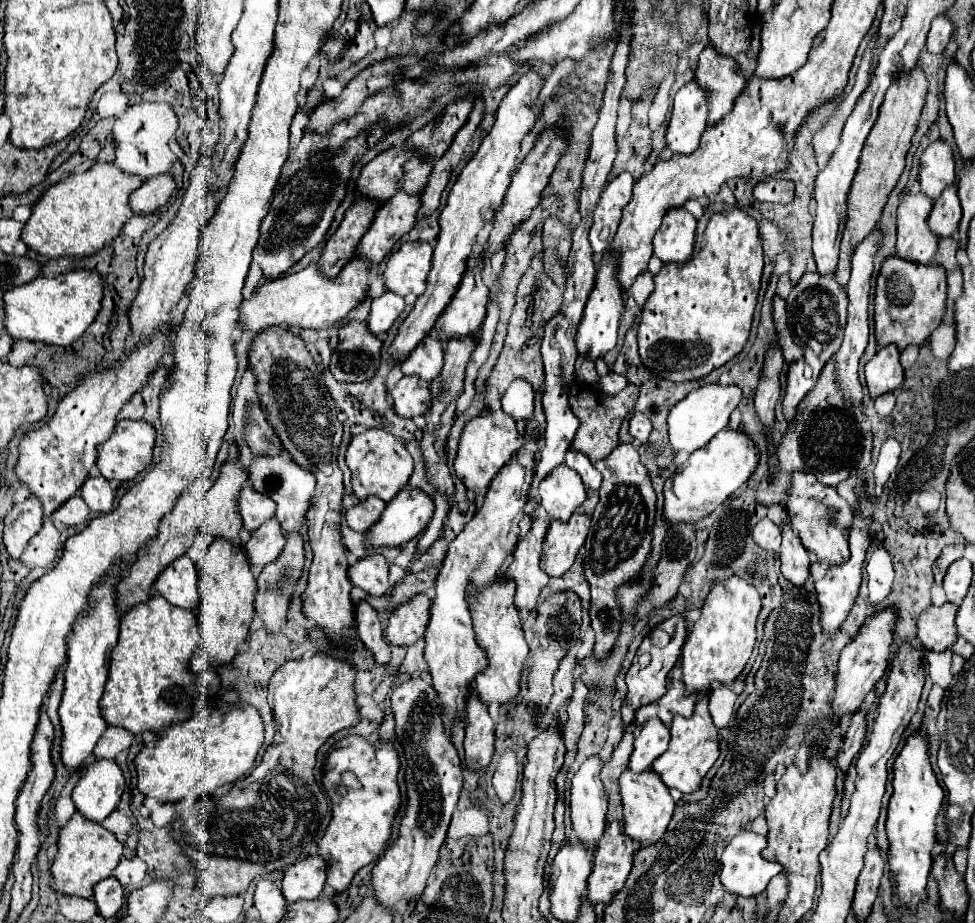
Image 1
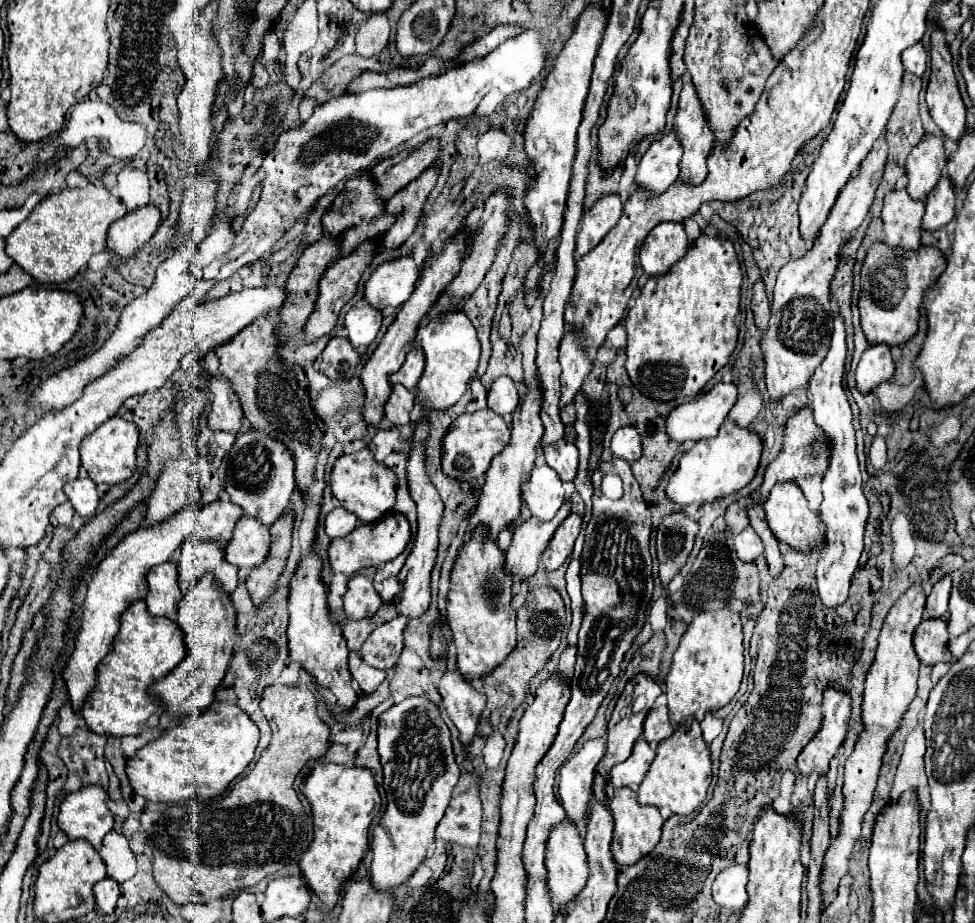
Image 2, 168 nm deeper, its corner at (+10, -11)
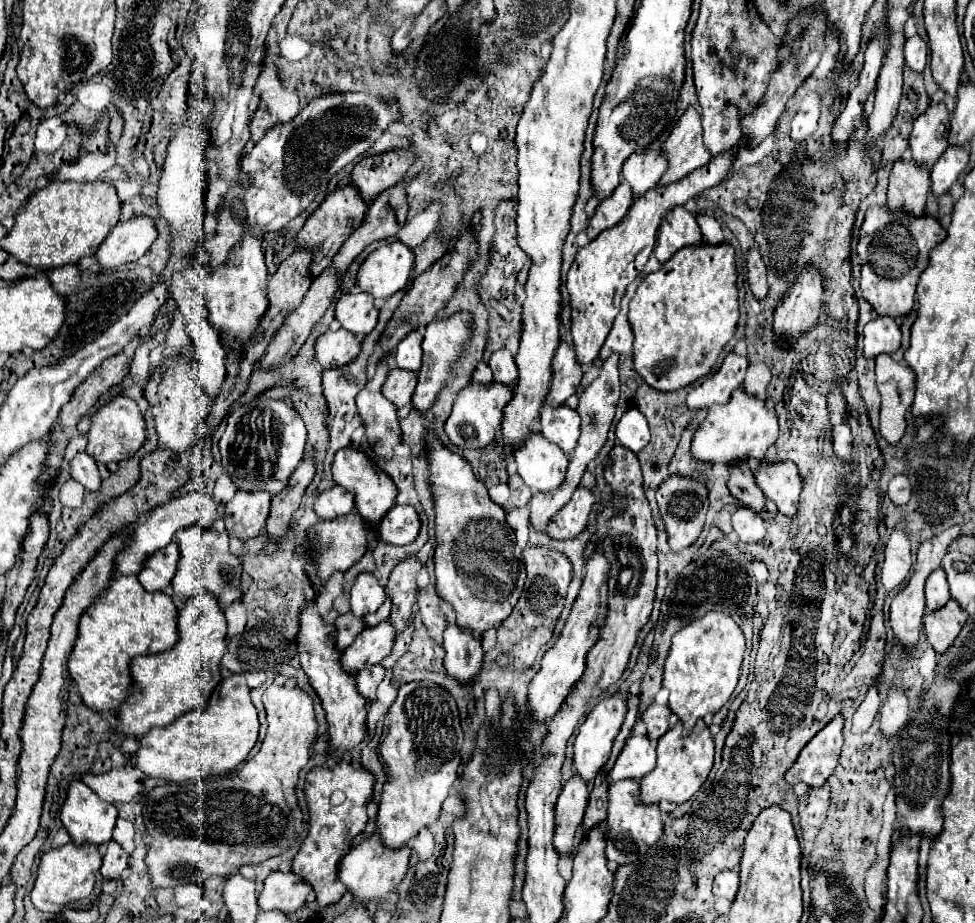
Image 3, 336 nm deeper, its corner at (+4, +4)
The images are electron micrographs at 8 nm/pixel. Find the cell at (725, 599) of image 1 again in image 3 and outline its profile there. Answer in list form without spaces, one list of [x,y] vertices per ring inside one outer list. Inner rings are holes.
[[[709,612],[709,616],[703,616],[701,620],[693,620],[691,624],[687,624],[687,628],[679,630],[673,636],[673,644],[671,644],[669,656],[665,660],[665,670],[663,670],[663,688],[669,690],[671,712],[677,714],[679,720],[683,722],[683,736],[691,734],[699,718],[703,718],[705,714],[715,714],[729,700],[741,674],[743,650],[745,650],[743,632],[725,612]]]

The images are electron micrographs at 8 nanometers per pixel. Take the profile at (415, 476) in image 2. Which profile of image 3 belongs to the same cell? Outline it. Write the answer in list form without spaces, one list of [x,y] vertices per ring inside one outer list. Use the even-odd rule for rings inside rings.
[[[405,560],[403,564],[395,566],[389,576],[389,584],[385,588],[393,604],[389,622],[397,632],[401,632],[407,626],[407,620],[413,616],[417,604],[417,592],[419,592],[415,584],[415,576],[421,568],[423,568],[421,560]]]

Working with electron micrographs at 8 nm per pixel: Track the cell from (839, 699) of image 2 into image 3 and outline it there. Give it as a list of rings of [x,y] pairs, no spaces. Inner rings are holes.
[[[833,718],[813,740],[801,750],[795,764],[787,770],[785,780],[793,786],[797,782],[805,782],[811,788],[819,788],[825,784],[827,776],[837,766],[837,758],[843,746],[843,718]]]

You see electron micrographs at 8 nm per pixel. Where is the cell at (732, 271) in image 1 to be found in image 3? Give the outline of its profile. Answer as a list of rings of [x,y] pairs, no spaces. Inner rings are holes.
[[[701,244],[699,248],[681,248],[675,256],[671,256],[671,260],[663,264],[661,270],[645,276],[645,280],[637,286],[637,292],[629,302],[629,324],[635,336],[635,370],[647,386],[661,392],[675,392],[713,372],[717,358],[727,340],[735,334],[735,324],[739,320],[735,282],[735,250],[729,244]]]

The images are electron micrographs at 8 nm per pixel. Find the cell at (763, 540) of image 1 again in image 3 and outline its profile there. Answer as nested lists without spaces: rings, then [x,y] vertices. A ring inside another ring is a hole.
[[[747,506],[739,508],[731,516],[731,526],[737,534],[737,538],[745,544],[753,544],[763,540],[765,536],[765,522]]]

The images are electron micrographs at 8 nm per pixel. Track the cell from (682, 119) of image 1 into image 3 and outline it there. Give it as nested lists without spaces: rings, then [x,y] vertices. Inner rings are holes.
[[[647,150],[647,152],[639,152],[635,156],[629,156],[623,164],[621,176],[625,182],[629,182],[631,192],[635,196],[643,196],[647,190],[655,188],[659,178],[665,172],[665,162],[661,150]]]

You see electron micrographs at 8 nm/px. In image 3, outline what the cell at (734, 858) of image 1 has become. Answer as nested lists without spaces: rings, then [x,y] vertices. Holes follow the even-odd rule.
[[[725,870],[725,872],[717,874],[717,878],[713,882],[713,894],[719,896],[719,898],[733,900],[735,892],[737,892],[737,886],[739,886],[739,872]]]

